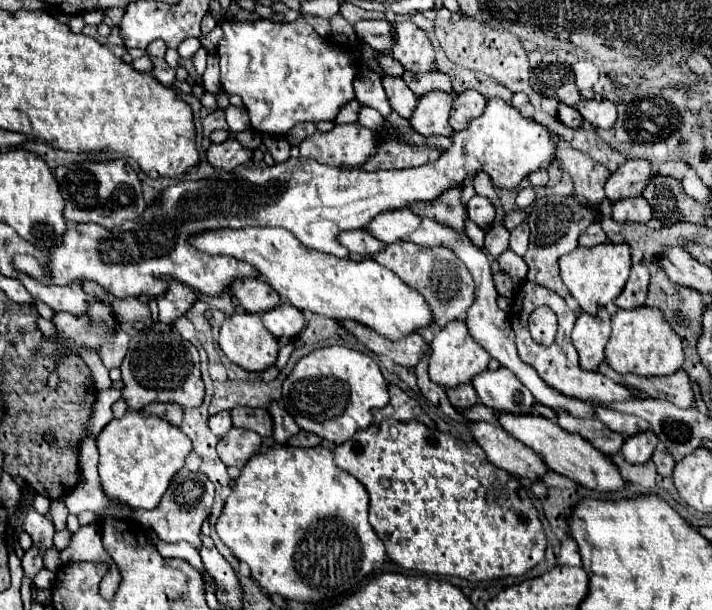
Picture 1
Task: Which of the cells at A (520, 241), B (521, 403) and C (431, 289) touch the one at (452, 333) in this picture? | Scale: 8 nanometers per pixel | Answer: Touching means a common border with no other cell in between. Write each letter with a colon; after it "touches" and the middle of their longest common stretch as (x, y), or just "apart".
A: apart
B: touches (478, 374)
C: touches (450, 322)

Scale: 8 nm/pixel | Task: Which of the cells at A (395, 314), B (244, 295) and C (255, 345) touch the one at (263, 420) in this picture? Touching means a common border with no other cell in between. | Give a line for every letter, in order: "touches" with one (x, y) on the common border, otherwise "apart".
A: apart
B: apart
C: apart

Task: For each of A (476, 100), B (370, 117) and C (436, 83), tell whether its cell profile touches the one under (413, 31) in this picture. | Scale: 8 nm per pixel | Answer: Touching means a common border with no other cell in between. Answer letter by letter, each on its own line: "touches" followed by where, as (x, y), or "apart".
A: apart
B: apart
C: touches (419, 72)

